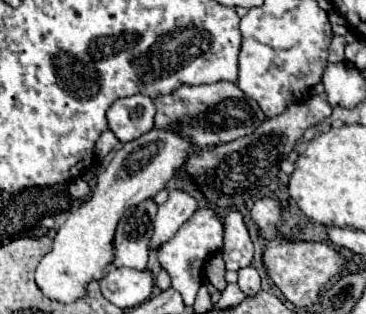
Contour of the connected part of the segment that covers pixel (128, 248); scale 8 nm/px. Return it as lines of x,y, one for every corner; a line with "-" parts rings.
147,199
137,207
125,211
125,215
119,219
115,239
113,239
115,267
145,271
155,213
157,213
157,205
151,199

